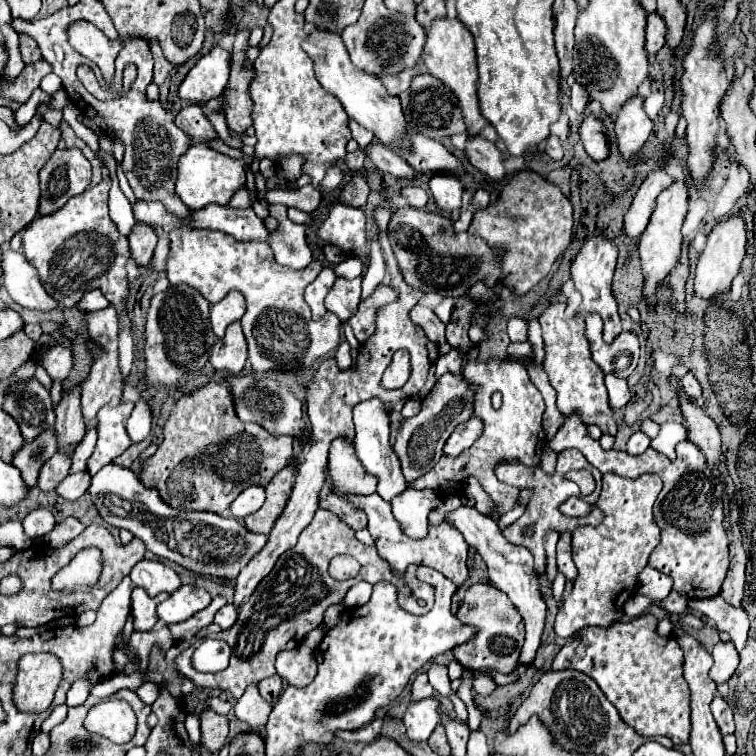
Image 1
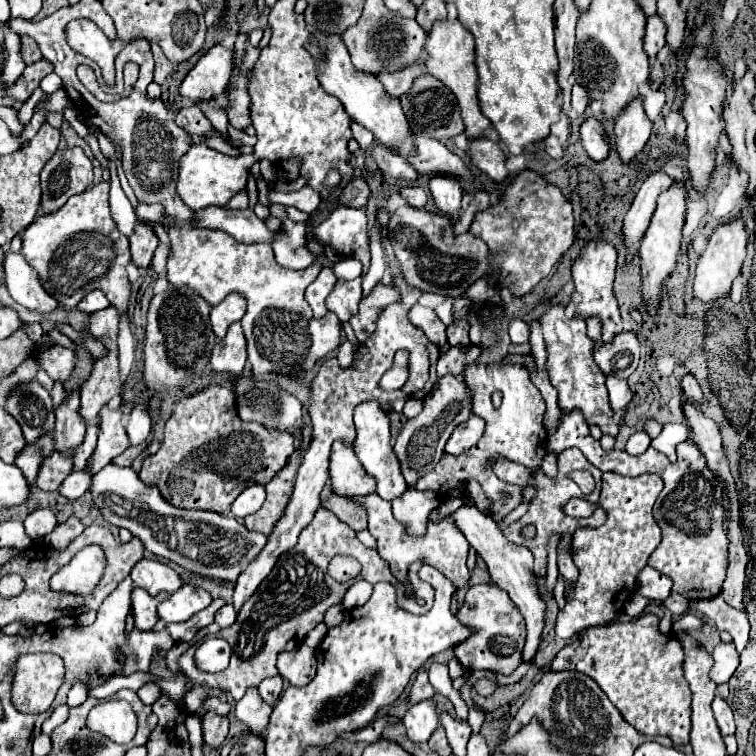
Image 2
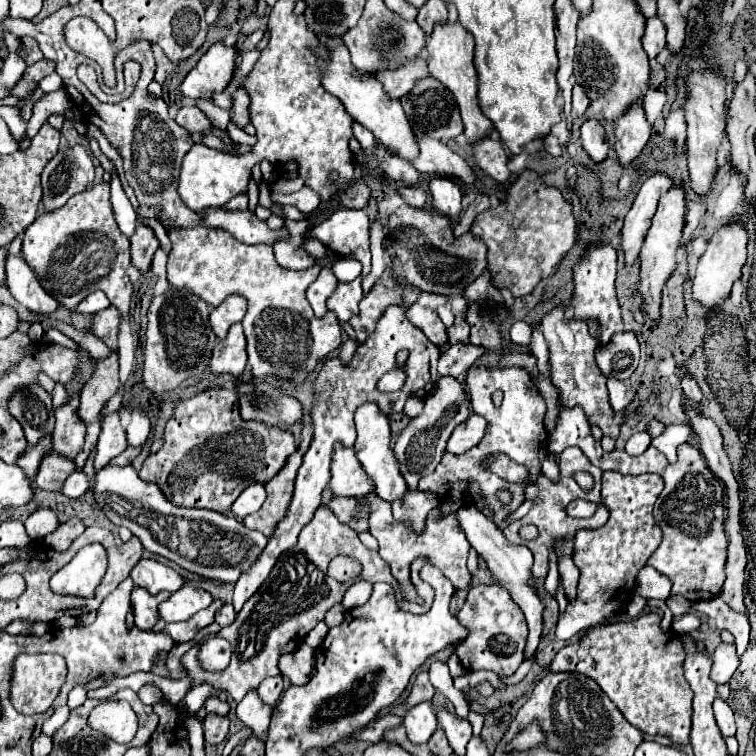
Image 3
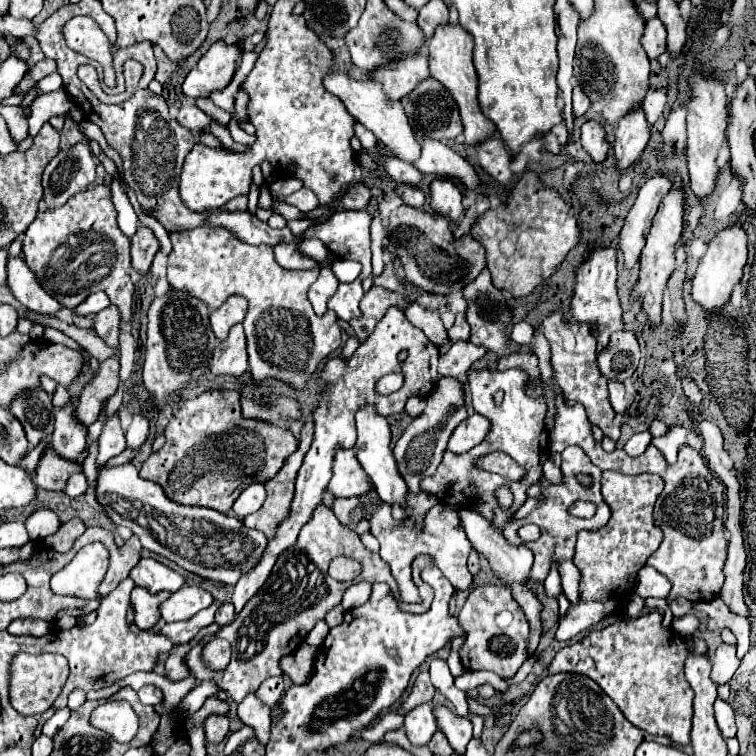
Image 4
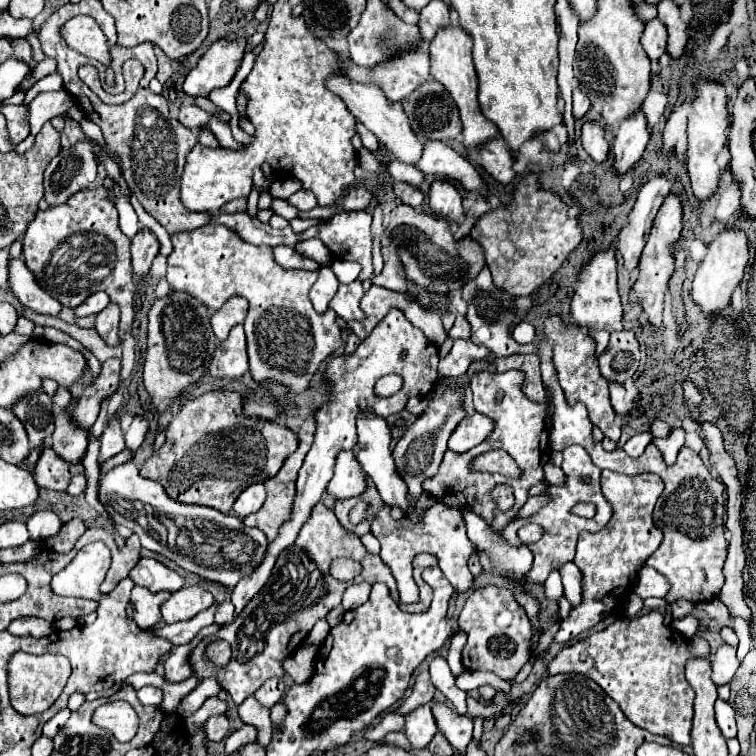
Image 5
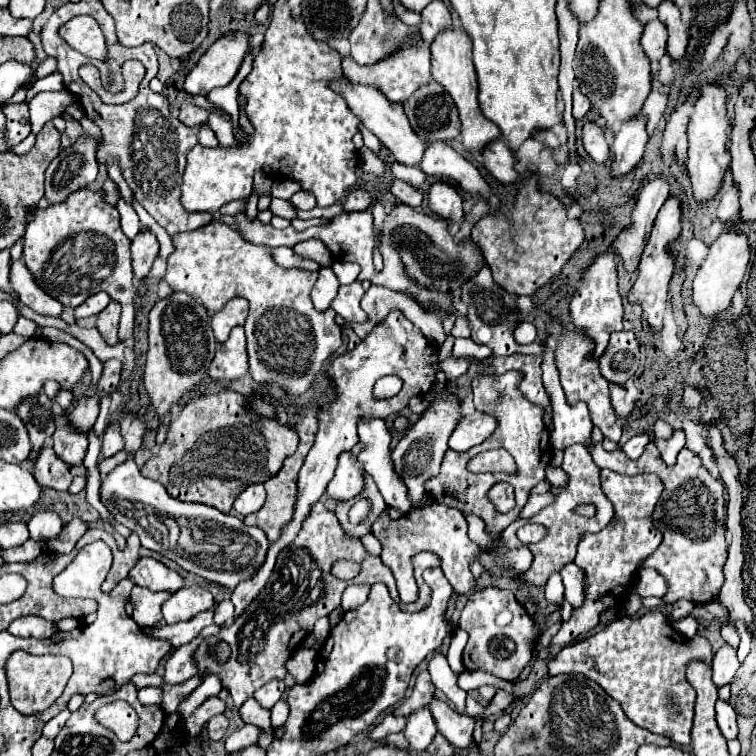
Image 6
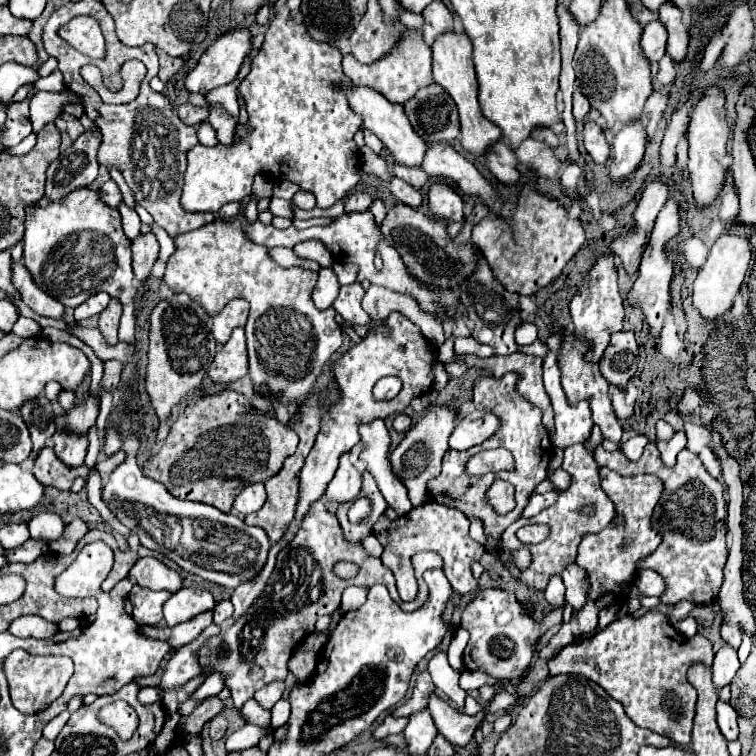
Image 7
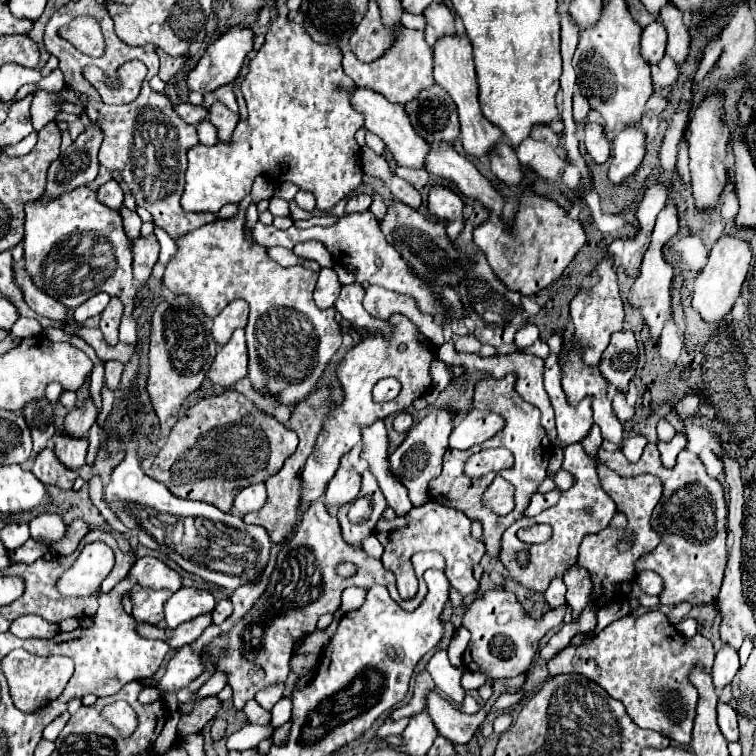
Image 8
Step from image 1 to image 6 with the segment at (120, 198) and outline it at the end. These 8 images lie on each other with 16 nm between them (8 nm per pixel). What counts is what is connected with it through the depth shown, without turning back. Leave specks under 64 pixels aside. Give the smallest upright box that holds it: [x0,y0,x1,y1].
[116,198,140,240]

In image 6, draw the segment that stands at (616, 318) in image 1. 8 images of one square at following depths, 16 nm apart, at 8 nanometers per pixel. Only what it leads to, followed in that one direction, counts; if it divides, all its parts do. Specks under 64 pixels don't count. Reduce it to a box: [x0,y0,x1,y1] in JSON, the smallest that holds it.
[570,252,624,360]

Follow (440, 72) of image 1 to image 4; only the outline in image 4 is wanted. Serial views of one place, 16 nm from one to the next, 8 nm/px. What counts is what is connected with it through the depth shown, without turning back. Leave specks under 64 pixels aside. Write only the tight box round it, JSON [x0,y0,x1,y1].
[428,26,496,146]

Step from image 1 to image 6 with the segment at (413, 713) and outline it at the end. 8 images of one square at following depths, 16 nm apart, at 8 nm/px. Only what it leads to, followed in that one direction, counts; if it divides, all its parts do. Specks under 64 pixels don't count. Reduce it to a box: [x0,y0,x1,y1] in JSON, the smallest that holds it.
[404,708,438,754]

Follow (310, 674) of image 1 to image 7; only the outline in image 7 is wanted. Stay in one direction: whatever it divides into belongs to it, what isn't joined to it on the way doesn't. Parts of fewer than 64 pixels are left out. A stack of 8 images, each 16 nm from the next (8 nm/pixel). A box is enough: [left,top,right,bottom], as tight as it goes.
[288,652,316,680]

